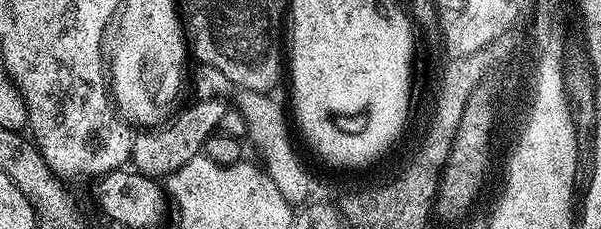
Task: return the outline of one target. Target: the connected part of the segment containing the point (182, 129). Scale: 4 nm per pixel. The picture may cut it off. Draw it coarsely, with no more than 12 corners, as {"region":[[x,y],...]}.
{"region":[[200,98],[132,137],[129,162],[157,180],[202,155],[226,101]]}

